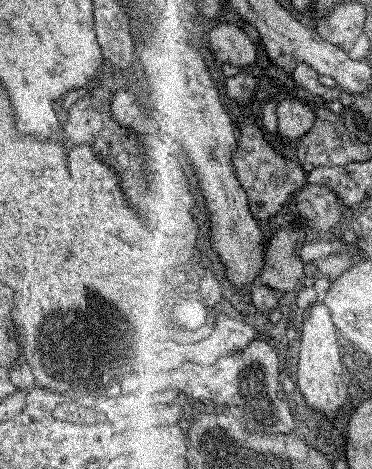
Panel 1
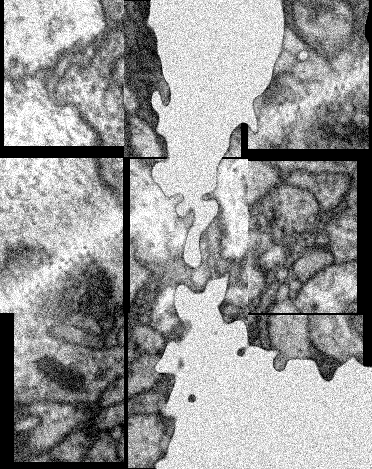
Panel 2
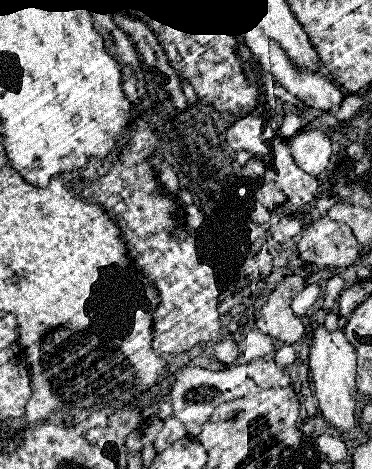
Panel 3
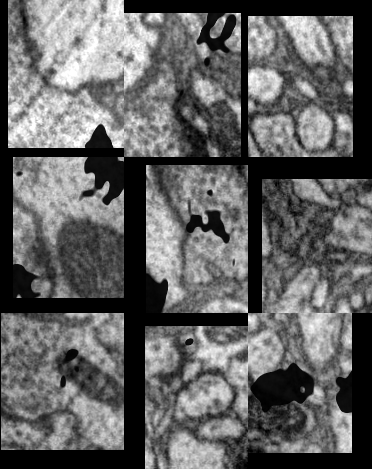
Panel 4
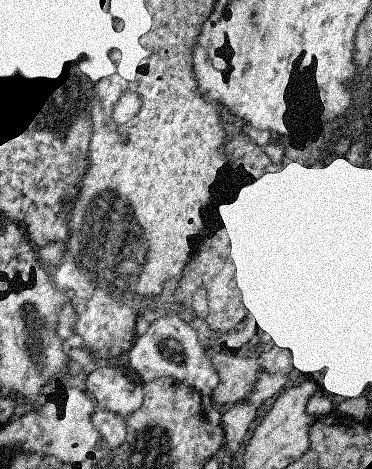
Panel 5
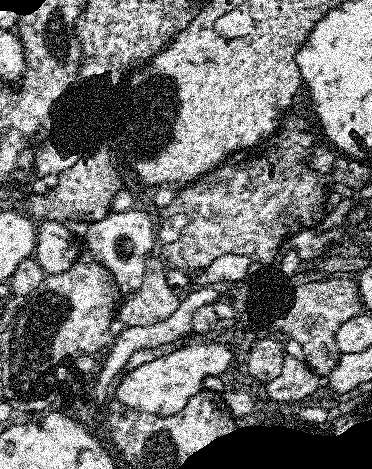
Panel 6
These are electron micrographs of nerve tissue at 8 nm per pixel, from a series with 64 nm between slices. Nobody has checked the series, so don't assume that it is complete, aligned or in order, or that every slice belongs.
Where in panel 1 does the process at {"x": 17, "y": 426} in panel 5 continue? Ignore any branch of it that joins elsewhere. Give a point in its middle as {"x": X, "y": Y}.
{"x": 157, "y": 462}

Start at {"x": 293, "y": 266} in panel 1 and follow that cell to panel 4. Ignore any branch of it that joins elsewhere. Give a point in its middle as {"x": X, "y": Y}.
{"x": 294, "y": 308}

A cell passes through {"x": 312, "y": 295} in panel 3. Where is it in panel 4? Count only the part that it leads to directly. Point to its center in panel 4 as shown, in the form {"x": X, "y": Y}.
{"x": 323, "y": 289}

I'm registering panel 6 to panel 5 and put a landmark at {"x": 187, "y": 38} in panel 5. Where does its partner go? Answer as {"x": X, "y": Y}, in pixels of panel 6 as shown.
{"x": 324, "y": 7}

